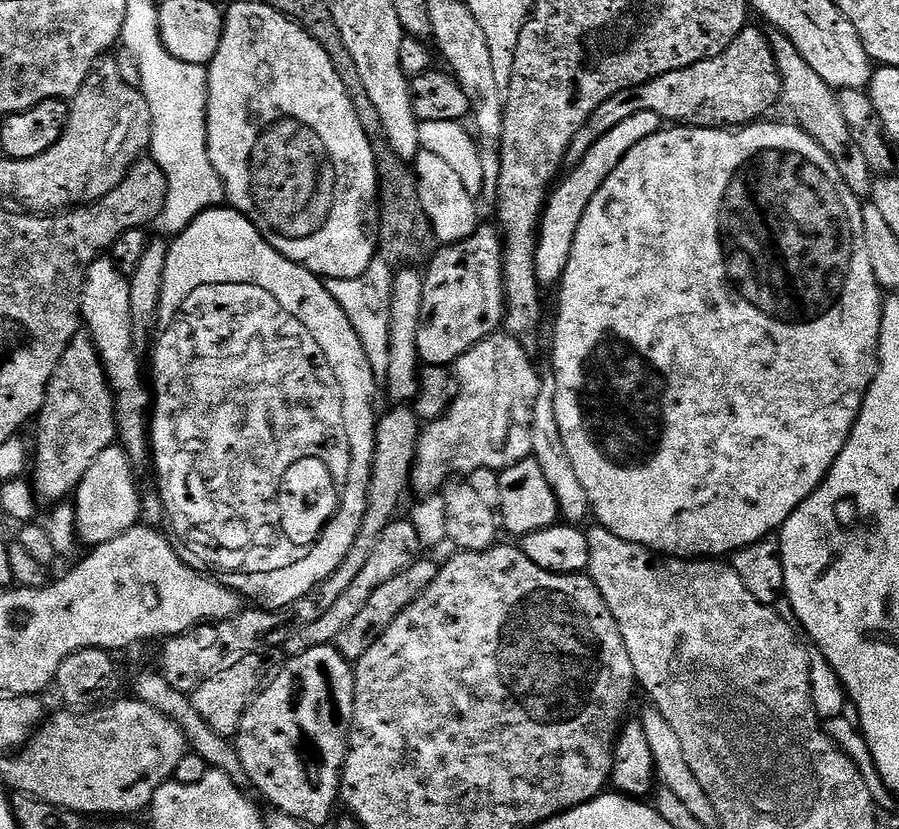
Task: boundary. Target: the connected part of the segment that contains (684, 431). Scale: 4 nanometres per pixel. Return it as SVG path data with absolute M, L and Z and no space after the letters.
M753 122L735 130L668 126L658 134L638 142L638 146L631 148L626 158L618 162L614 174L606 178L602 190L594 194L590 206L586 206L586 214L582 214L582 222L578 226L578 234L570 250L570 262L558 285L560 309L556 312L556 333L552 336L552 372L556 375L552 397L554 414L558 414L558 430L562 430L562 442L566 446L566 454L570 454L570 463L574 466L574 474L578 474L578 482L582 482L582 490L586 490L588 506L594 520L596 516L595 523L601 528L610 530L610 534L647 548L648 551L665 558L724 558L749 544L757 543L764 537L771 537L773 533L783 528L794 507L792 467L804 463L805 470L812 472L813 485L824 481L828 471L834 466L838 454L846 446L848 436L862 410L864 395L868 393L872 379L876 377L876 366L880 359L882 289L874 278L874 270L870 266L870 254L866 254L866 238L862 230L862 200L855 196L843 181L830 154L810 134L804 132L798 123L764 123L768 122Z

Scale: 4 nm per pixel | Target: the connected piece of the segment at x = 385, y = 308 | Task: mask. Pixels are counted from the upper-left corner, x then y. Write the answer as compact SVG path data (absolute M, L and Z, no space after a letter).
M379 258L358 278L349 280L328 280L328 292L342 306L346 318L354 326L358 338L368 355L372 375L384 378L388 375L388 351L390 350L390 298L392 297L393 265Z

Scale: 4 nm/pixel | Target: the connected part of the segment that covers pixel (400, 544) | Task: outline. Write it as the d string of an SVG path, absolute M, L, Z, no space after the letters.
M393 519L392 524L386 526L386 530L382 530L378 543L374 545L374 551L370 553L370 558L366 558L366 566L362 566L358 578L354 578L354 582L350 582L350 590L346 590L342 594L342 598L338 598L338 602L334 602L334 606L330 606L330 610L326 610L326 614L322 614L322 618L318 618L318 622L305 624L289 635L286 645L289 657L301 656L306 650L317 648L319 644L335 642L338 633L347 626L350 618L354 618L354 614L358 614L358 610L362 610L362 606L366 606L370 594L374 594L374 590L378 590L378 586L382 586L382 582L394 578L394 574L402 574L402 570L406 570L418 559L421 555L420 551L422 551L418 530L412 525L411 519L400 519Z

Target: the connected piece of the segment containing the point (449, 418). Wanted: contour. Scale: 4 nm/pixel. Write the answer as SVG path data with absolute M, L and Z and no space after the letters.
M500 335L486 337L481 344L475 344L469 352L459 356L454 365L456 397L452 400L452 405L445 410L443 416L423 425L410 479L411 491L421 492L421 497L427 498L439 493L457 474L467 474L479 468L503 470L514 466L514 462L522 462L531 457L532 411L540 393L542 377L536 373L527 350L514 337Z

